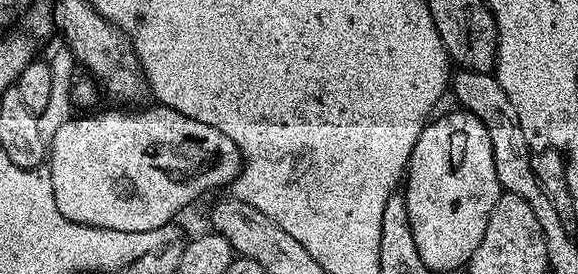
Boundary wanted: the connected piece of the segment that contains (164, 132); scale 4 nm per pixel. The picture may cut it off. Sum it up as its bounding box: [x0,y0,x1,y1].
[47,105,241,233]

